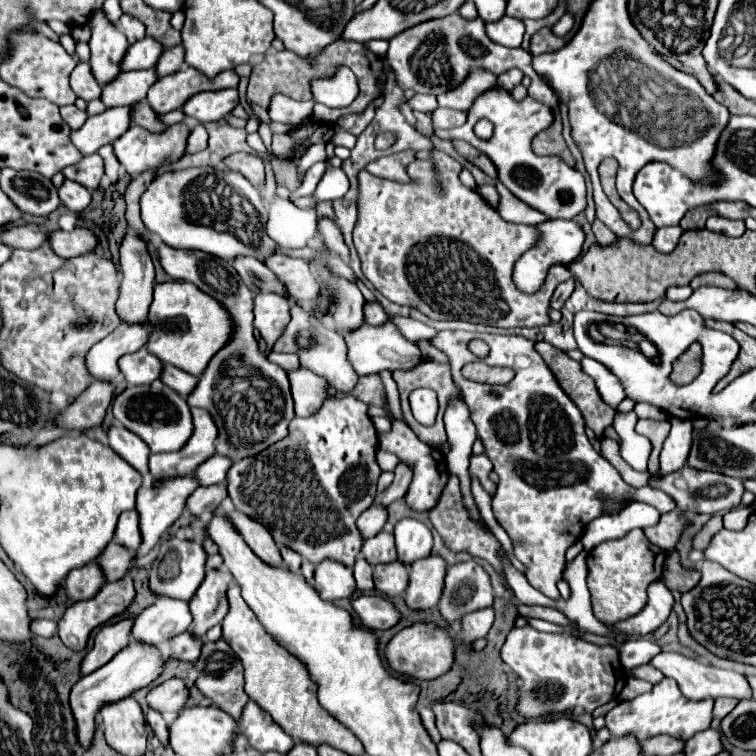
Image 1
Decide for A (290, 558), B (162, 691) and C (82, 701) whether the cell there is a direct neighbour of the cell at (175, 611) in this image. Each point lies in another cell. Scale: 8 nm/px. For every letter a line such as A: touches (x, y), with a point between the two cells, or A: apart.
A: apart
B: apart
C: touches (145, 642)

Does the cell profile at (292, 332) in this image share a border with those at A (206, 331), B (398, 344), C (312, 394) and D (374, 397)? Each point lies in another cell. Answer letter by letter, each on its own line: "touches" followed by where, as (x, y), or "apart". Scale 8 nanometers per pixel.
A: apart
B: touches (347, 356)
C: touches (318, 375)
D: touches (354, 385)

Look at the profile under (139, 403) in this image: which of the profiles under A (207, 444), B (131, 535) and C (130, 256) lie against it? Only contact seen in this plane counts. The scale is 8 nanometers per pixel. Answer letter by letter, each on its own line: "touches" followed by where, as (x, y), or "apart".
A: touches (187, 440)
B: apart
C: apart

